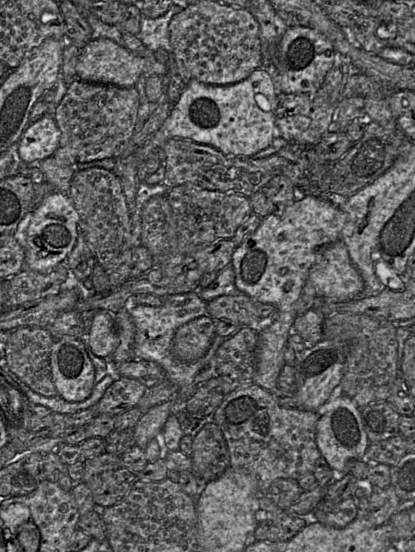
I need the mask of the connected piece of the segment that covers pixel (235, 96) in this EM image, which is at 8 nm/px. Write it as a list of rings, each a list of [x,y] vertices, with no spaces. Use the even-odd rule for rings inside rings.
[[[259,67],[250,73],[244,80],[228,84],[228,85],[214,85],[200,82],[196,79],[191,79],[185,84],[185,88],[181,94],[180,99],[175,105],[172,105],[172,110],[165,120],[161,128],[154,134],[154,136],[139,147],[132,155],[125,159],[115,158],[116,165],[114,172],[121,180],[122,190],[128,205],[129,216],[135,212],[135,201],[138,192],[139,183],[137,175],[137,168],[141,162],[145,162],[150,152],[156,148],[163,148],[166,142],[172,138],[191,139],[194,142],[210,145],[225,156],[248,156],[251,157],[255,153],[269,147],[274,139],[275,128],[275,111],[279,103],[277,103],[277,85],[271,79],[270,75],[264,68]],[[262,93],[265,95],[271,104],[271,110],[263,111],[256,104],[255,95]]]

